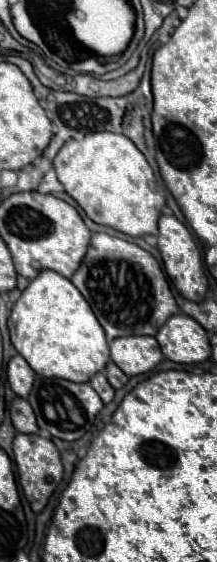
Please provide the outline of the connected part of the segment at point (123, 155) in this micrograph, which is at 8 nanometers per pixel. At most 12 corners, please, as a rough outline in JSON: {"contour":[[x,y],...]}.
{"contour":[[99,130],[53,160],[99,224],[157,234],[165,190],[139,148]]}

